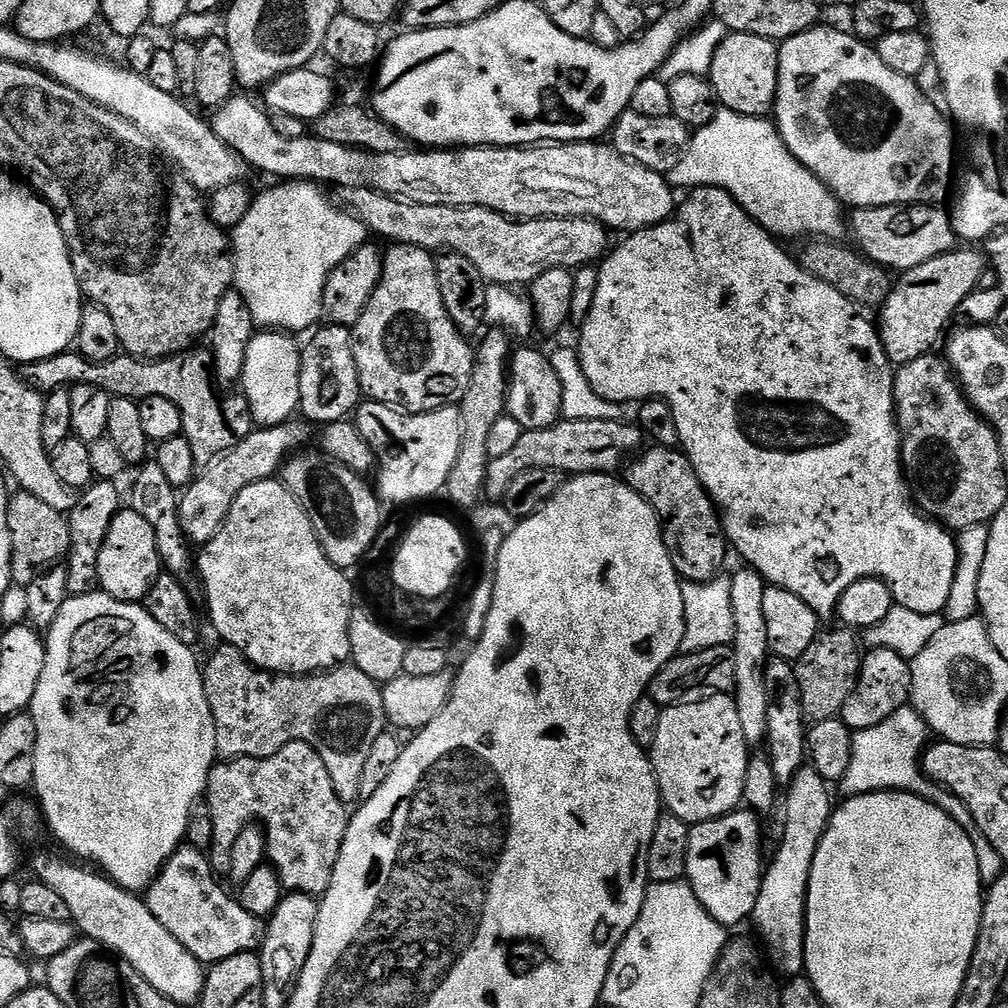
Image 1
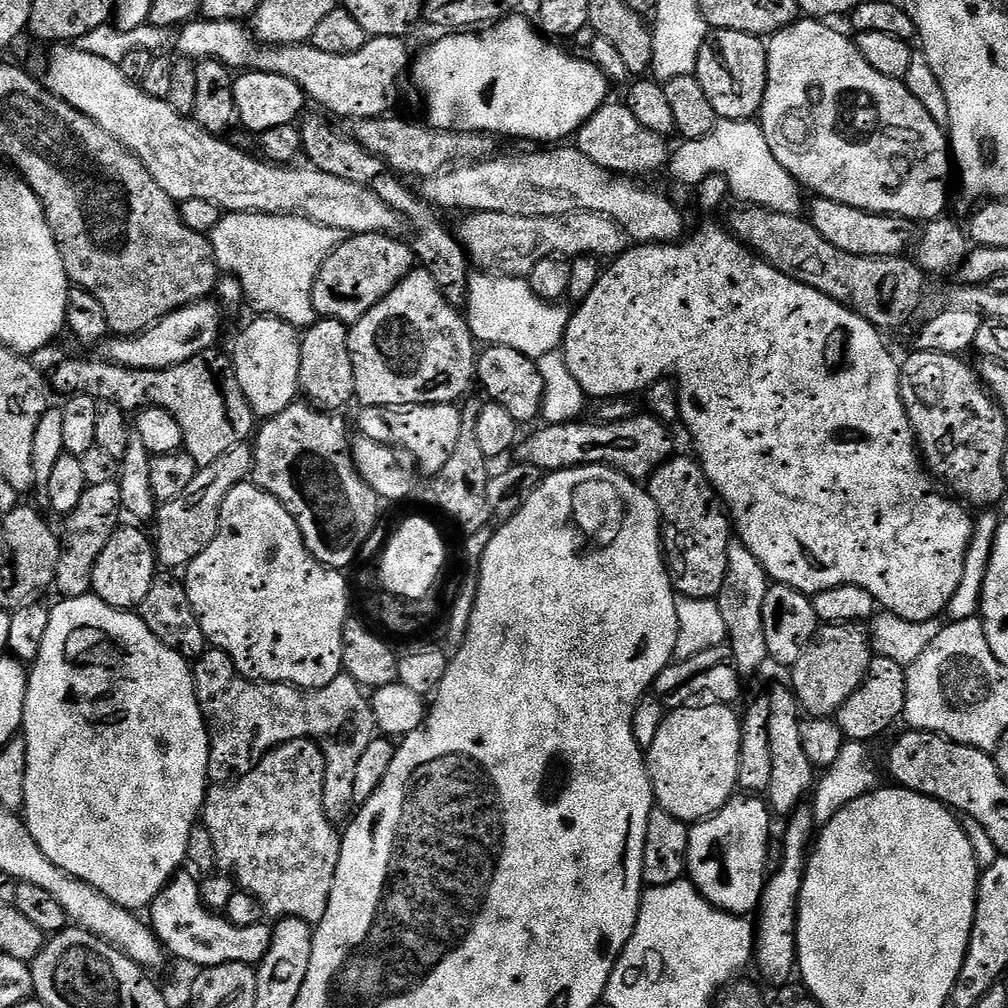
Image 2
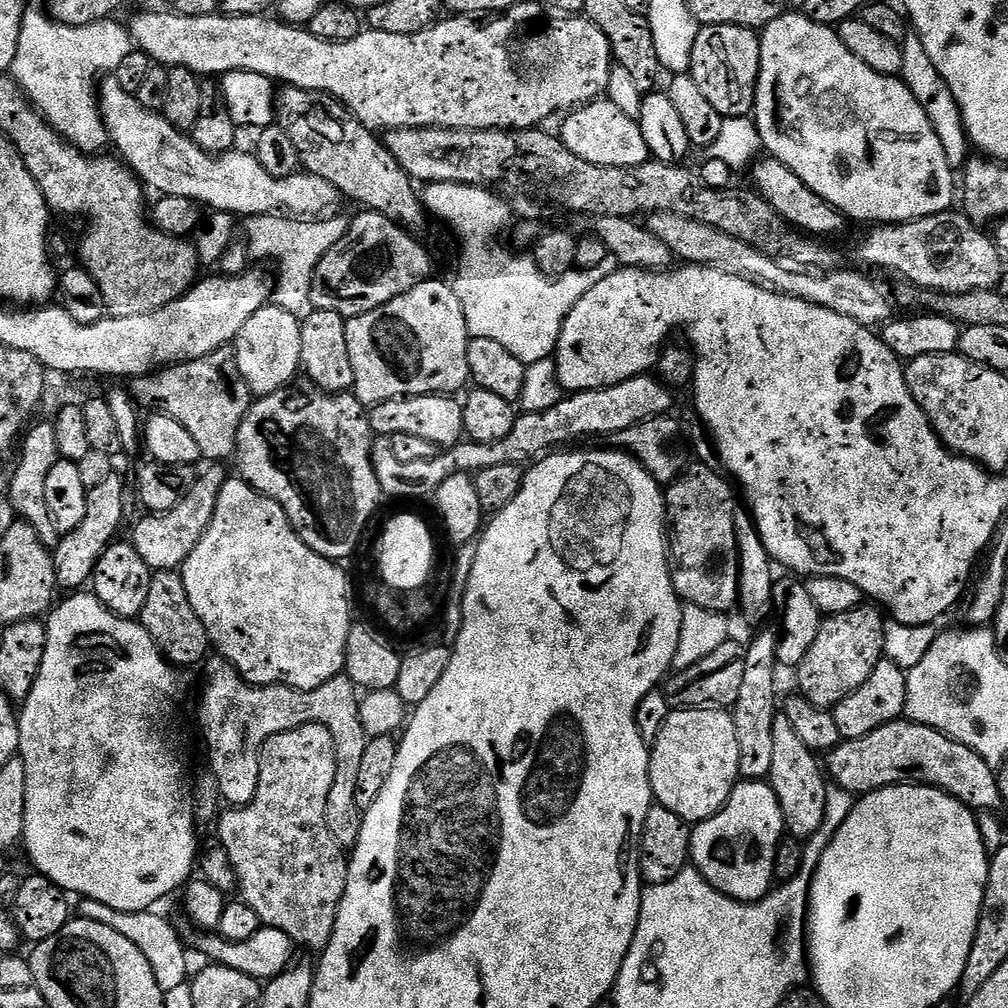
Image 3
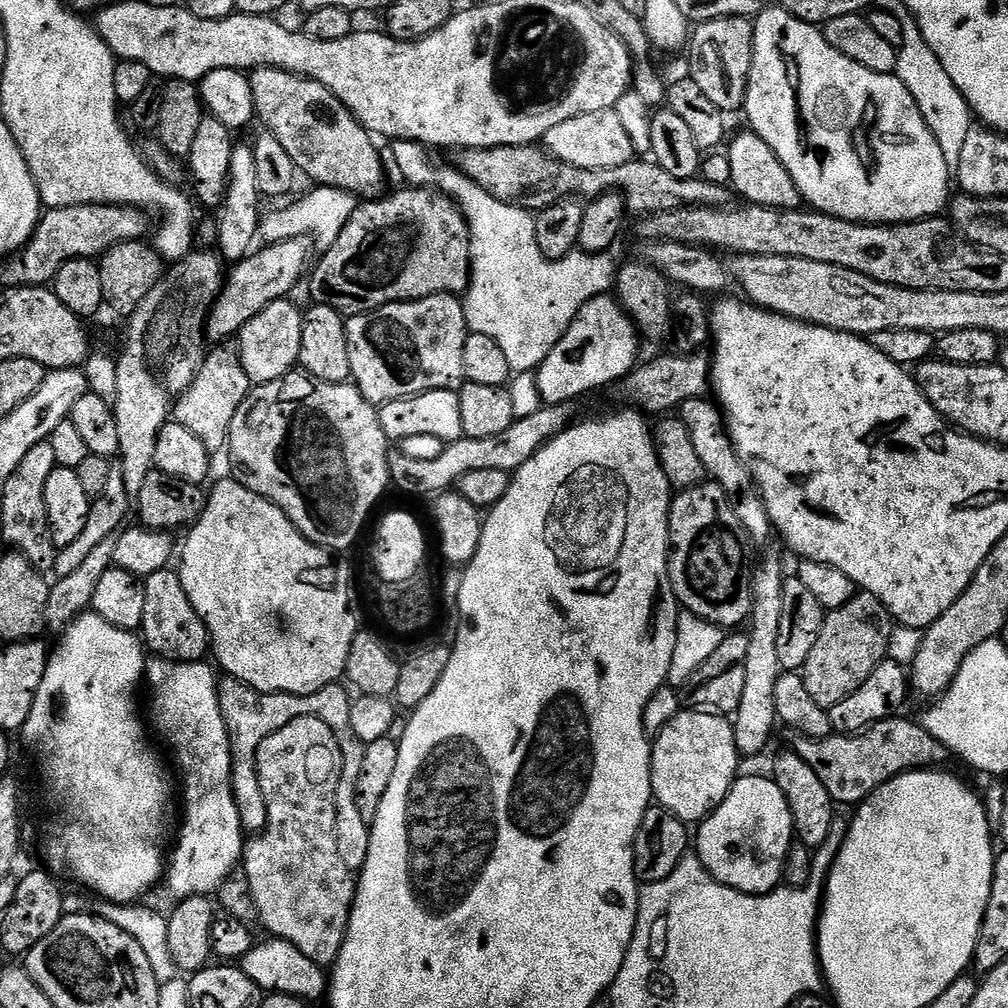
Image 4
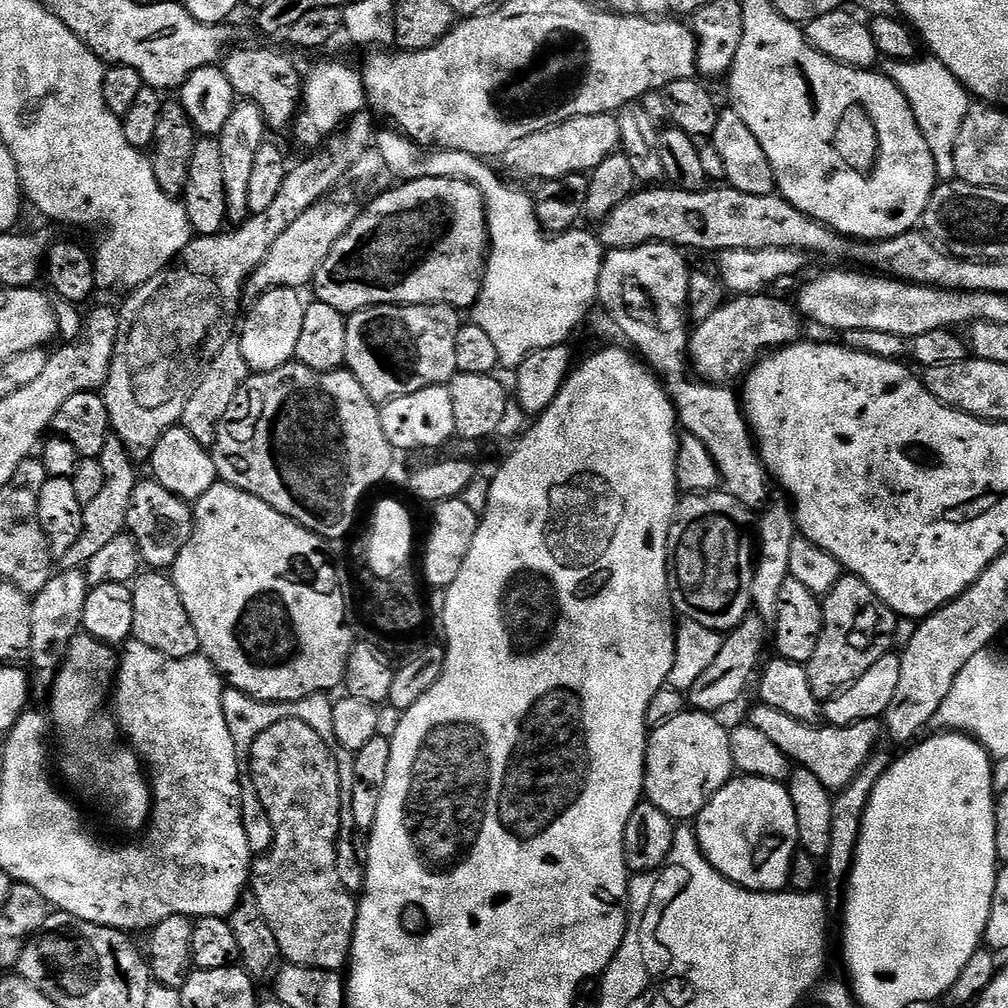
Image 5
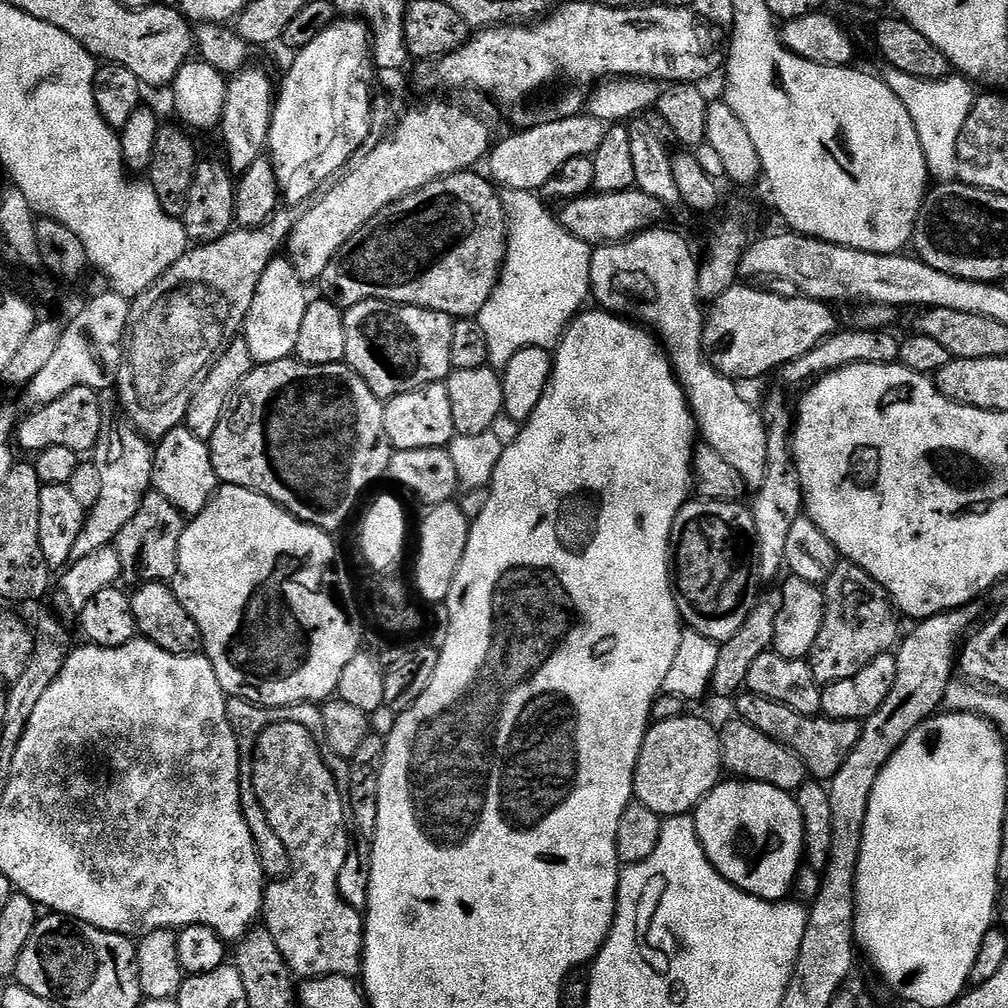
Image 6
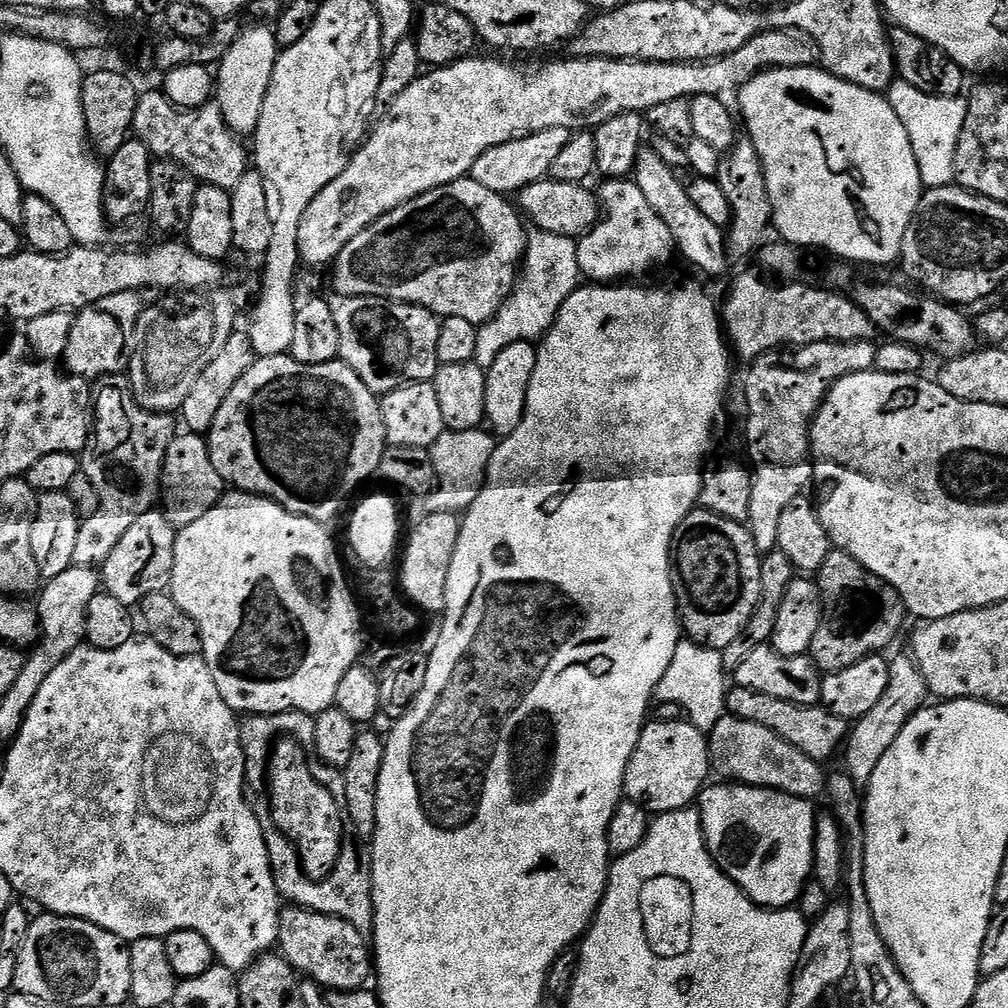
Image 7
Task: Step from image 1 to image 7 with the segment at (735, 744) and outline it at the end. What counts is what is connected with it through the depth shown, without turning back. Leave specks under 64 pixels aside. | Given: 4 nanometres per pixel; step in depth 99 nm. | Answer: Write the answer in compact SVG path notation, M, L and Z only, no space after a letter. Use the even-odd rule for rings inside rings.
M684 718L653 720L653 724L652 721L645 723L640 730L638 746L624 775L624 790L627 799L648 814L677 812L695 805L709 783L708 772L713 771L709 737Z

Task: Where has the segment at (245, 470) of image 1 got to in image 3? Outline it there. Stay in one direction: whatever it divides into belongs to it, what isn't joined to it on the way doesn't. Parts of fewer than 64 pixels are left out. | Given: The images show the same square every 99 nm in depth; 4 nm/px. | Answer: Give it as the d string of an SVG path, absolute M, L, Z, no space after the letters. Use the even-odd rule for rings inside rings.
M223 467L209 468L212 468L209 472L201 471L197 475L194 486L186 494L186 498L182 498L182 502L174 506L174 510L144 514L137 522L136 529L130 536L130 543L136 547L138 554L142 554L142 562L146 562L146 566L153 572L183 569L186 558L194 554L194 546L198 546L202 534L206 534L214 518L214 506L218 506L218 494L226 479L226 473L220 469Z

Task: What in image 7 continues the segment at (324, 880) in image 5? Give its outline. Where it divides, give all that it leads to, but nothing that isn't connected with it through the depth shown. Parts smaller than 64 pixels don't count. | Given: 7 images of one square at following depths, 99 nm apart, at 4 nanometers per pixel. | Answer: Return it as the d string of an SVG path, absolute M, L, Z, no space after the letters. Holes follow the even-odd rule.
M281 738L272 746L270 759L266 764L268 767L268 792L272 795L270 818L278 826L282 835L296 848L296 853L300 855L300 867L303 868L304 874L311 880L319 882L335 870L336 864L340 860L340 852L346 843L346 835L344 836L346 820L342 815L341 801L337 797L335 800L331 790L312 773L312 768L308 765L308 756L304 753L303 746L296 740L299 739ZM288 906L281 911L278 948L301 977L318 981L325 990L354 992L363 989L368 975L371 977L374 972L365 933L337 916L318 914L308 908Z

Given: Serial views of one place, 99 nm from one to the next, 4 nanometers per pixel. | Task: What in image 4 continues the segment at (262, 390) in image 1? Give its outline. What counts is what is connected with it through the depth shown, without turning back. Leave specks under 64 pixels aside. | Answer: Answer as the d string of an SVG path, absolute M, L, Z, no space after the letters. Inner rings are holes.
M291 299L276 300L256 315L238 334L237 349L243 369L253 385L276 381L291 371L299 361L303 313Z

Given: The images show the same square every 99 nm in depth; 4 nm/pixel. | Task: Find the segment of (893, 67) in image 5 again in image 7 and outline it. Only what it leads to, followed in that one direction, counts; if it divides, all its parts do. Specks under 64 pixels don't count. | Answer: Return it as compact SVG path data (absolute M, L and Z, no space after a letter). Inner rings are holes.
M901 80L893 81L886 93L898 118L902 119L919 166L919 177L925 189L949 187L956 176L958 138L965 125L968 102L962 96L936 96L926 94Z

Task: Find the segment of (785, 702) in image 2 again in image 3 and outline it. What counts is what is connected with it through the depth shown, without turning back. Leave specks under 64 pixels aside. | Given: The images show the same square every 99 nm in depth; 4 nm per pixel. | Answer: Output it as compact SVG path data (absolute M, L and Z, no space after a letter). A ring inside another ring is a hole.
M778 714L774 718L774 755L766 780L772 785L780 803L787 835L797 836L800 842L813 836L826 818L826 794L830 784L821 761L819 764L816 760L819 760L817 753L807 748L802 738L798 738L794 726L790 726L790 718Z

